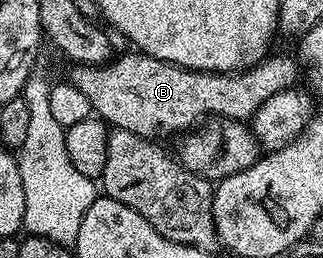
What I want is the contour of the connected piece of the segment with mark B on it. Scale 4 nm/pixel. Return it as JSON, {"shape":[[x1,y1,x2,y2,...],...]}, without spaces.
{"shape":[[140,50,128,51,107,64,70,67,68,79,87,94,93,112,106,125,146,138,161,138,157,136,169,136,172,132,184,134,206,118,248,121,271,94,279,94,298,83,298,61,289,56,270,54,255,67,241,72,196,72,147,56]]}

